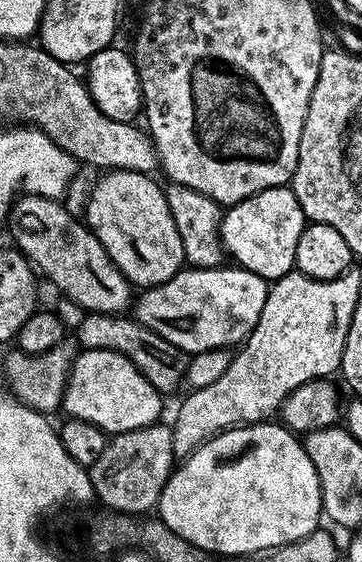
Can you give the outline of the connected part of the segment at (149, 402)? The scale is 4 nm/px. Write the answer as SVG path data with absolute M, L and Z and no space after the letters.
M81 350L70 369L62 411L73 419L90 421L90 425L98 425L113 436L157 422L161 418L163 402L160 392L146 381L146 377L142 377L129 359L122 357L122 353Z

